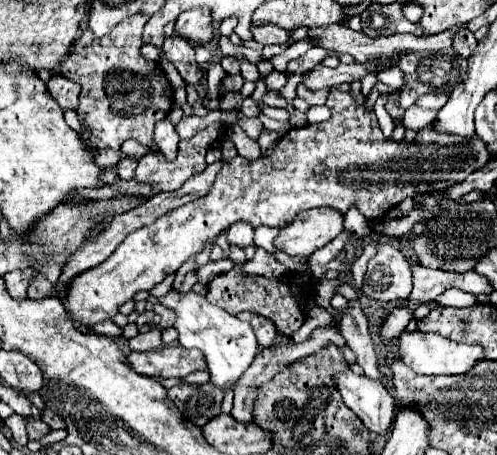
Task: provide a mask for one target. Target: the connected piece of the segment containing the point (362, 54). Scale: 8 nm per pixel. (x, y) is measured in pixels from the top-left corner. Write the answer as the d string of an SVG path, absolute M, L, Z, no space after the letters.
M331 24L325 28L311 28L309 36L315 38L319 42L319 46L333 50L333 52L347 52L351 54L357 62L373 62L373 60L381 60L387 56L393 56L397 52L415 52L415 50L443 50L443 48L451 48L453 38L457 36L457 32L465 30L467 24L461 24L457 28L449 28L447 32L441 34L433 34L433 36L413 36L413 34L391 34L391 36L377 36L377 38L369 38L363 32L355 32L351 30L347 24Z

